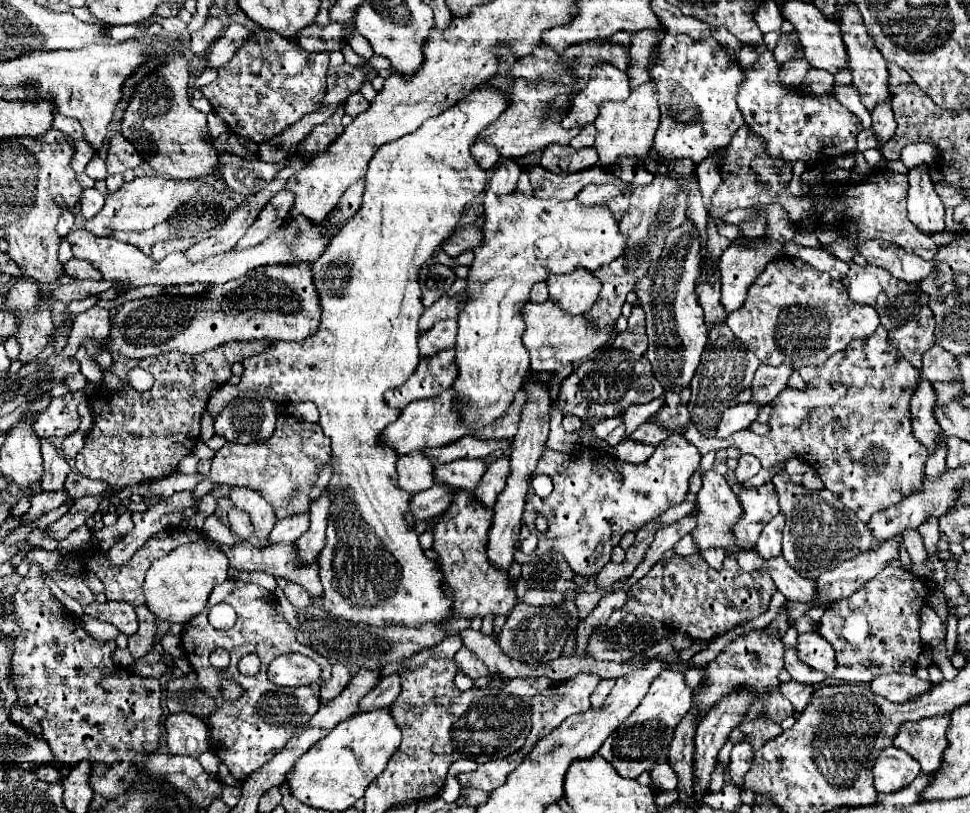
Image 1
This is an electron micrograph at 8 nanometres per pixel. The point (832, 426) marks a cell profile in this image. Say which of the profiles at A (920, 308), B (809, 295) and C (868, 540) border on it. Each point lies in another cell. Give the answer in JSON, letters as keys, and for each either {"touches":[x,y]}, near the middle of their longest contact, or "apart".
{"A":{"touches":[897,348]},"B":{"touches":[848,345]},"C":{"touches":[845,505]}}

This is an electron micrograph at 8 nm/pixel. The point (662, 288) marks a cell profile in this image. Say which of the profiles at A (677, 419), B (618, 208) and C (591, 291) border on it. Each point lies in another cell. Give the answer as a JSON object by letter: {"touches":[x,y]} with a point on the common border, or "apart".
{"A":{"touches":[672,390]},"B":"apart","C":"apart"}

